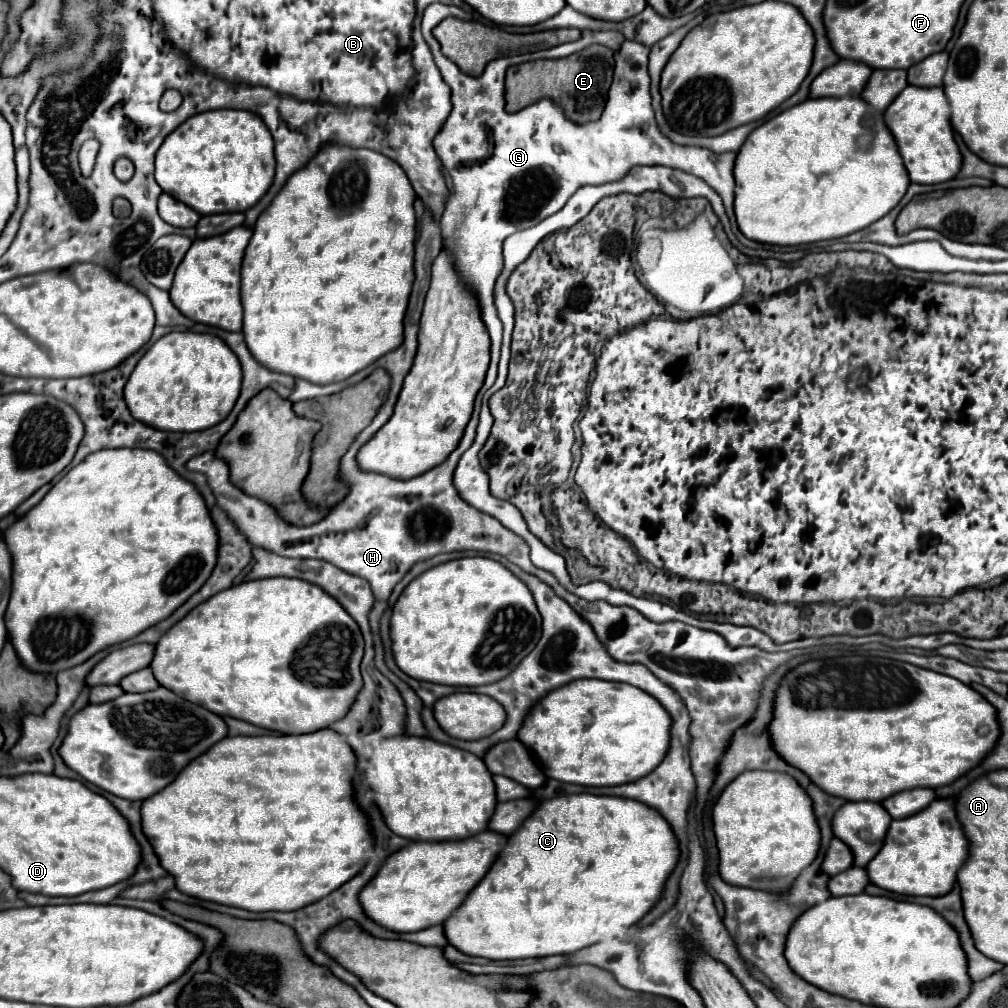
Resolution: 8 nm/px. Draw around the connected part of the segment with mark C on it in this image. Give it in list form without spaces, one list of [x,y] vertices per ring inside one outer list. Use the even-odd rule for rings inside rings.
[[[594,794],[538,798],[538,804],[532,816],[528,816],[528,820],[516,832],[508,836],[506,846],[498,852],[496,862],[486,872],[484,880],[476,884],[472,896],[468,896],[468,900],[464,900],[464,904],[460,904],[456,912],[452,912],[452,920],[448,920],[448,924],[442,924],[442,928],[448,942],[468,956],[480,956],[488,960],[518,960],[518,958],[542,958],[542,956],[552,956],[552,954],[572,954],[592,944],[598,944],[602,940],[608,940],[612,936],[618,936],[622,930],[636,924],[660,898],[662,884],[668,872],[672,872],[676,862],[678,862],[678,842],[672,830],[668,828],[668,822],[660,818],[656,810],[636,800],[626,800],[626,798],[616,798],[616,796],[594,796]]]

